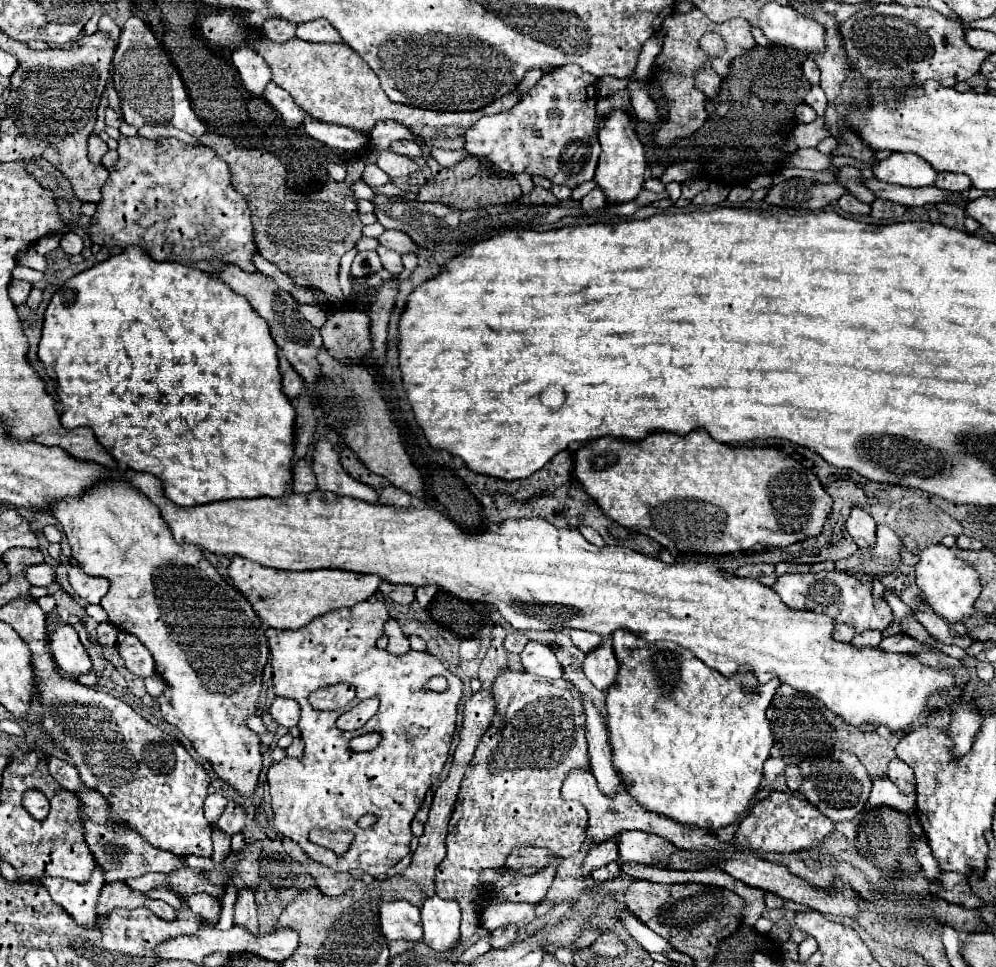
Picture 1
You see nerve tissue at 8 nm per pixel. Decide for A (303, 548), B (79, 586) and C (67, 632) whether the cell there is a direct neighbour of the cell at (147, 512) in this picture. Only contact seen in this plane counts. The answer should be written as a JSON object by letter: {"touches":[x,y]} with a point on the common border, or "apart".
{"A":{"touches":[160,515]},"B":{"touches":[100,576]},"C":"apart"}

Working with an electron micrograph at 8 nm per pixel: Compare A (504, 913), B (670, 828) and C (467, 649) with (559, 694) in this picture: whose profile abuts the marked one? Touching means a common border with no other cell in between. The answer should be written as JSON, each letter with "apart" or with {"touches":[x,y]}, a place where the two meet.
{"A":{"touches":[480,917]},"B":{"touches":[573,800]},"C":"apart"}

